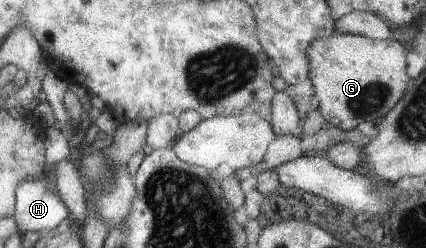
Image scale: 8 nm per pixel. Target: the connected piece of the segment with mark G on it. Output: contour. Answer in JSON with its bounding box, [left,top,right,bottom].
[305,33,406,131]

